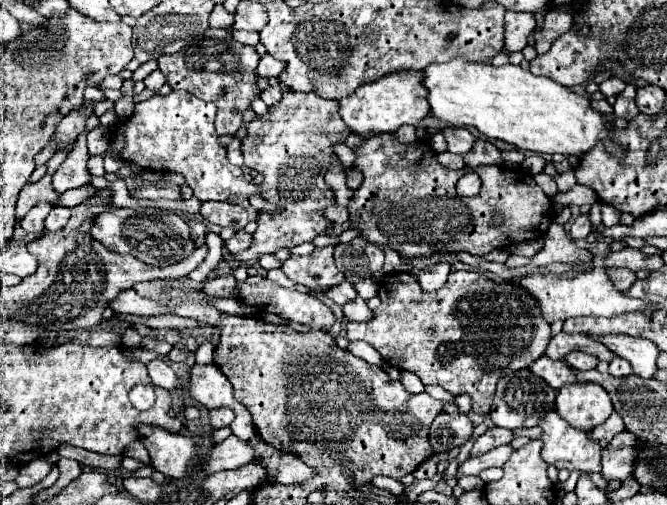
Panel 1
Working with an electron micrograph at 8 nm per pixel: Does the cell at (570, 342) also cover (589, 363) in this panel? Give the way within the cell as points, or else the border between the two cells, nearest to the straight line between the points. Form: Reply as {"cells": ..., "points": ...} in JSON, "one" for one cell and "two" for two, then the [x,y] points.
{"cells":"two","points":[[564,361],[564,358],[570,352],[575,351],[594,355],[599,361]]}

